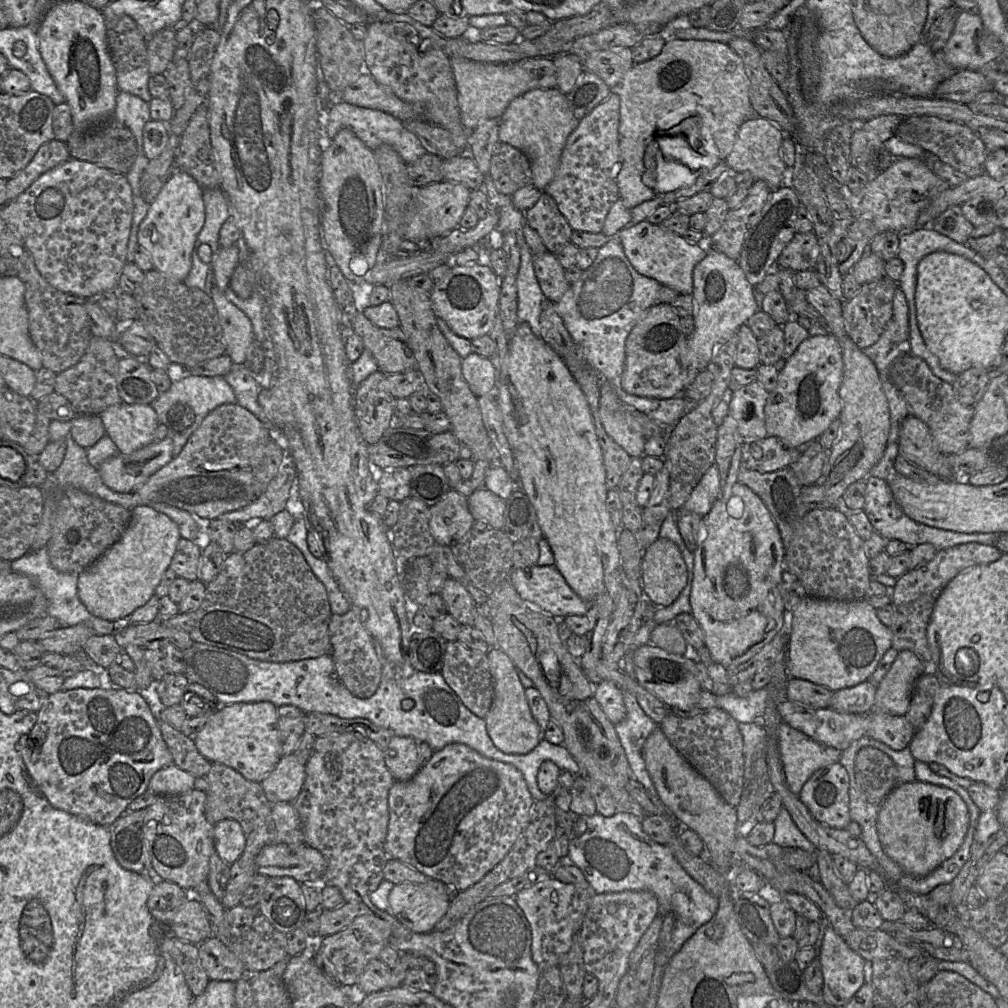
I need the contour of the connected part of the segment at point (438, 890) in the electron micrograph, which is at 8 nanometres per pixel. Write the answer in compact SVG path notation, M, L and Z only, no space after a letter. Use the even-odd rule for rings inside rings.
M429 879L426 883L400 883L390 891L389 911L401 924L415 933L429 933L447 912L451 889Z

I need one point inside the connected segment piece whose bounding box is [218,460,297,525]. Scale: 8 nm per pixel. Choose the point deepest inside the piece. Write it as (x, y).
(273, 500)

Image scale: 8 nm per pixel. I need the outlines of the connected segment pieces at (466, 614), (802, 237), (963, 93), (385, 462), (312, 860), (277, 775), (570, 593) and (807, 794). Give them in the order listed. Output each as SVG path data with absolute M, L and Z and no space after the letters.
M448 577L439 593L447 605L447 612L461 625L473 626L476 603L467 589L456 579Z
M813 231L796 233L782 251L778 266L794 272L814 269L819 255L819 239Z
M962 69L938 84L933 96L969 104L987 89L992 89L992 86L982 71Z
M390 427L376 444L368 446L368 456L369 460L383 471L416 465L437 464L444 466L459 460L461 447L462 444L451 431L433 434L425 429Z
M267 845L255 859L257 874L271 877L291 877L300 884L321 884L327 868L325 857L307 845Z
M292 753L281 757L275 769L261 782L261 785L271 804L293 803L302 790L305 777L305 765Z
M555 565L515 568L511 571L509 580L523 600L559 620L568 615L586 615L591 609L591 604L571 589Z
M839 762L814 772L798 797L814 819L824 825L846 829L852 821L849 812L849 776Z

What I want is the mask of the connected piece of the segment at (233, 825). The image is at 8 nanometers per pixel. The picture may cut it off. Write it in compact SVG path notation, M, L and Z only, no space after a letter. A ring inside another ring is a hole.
M225 819L214 826L214 847L220 858L232 865L242 855L246 837L242 827L234 819Z

